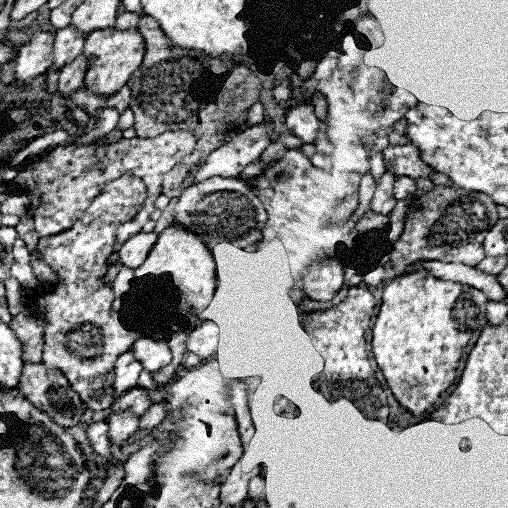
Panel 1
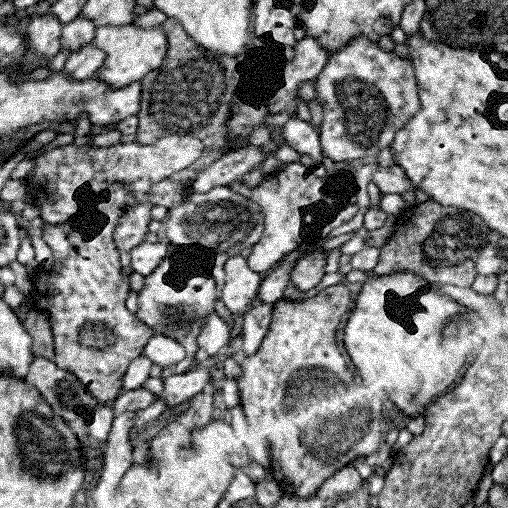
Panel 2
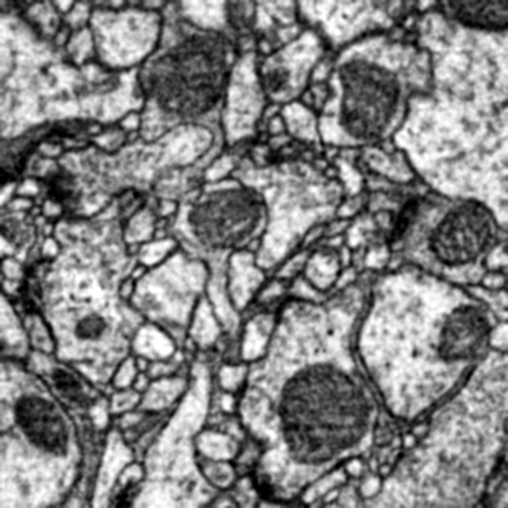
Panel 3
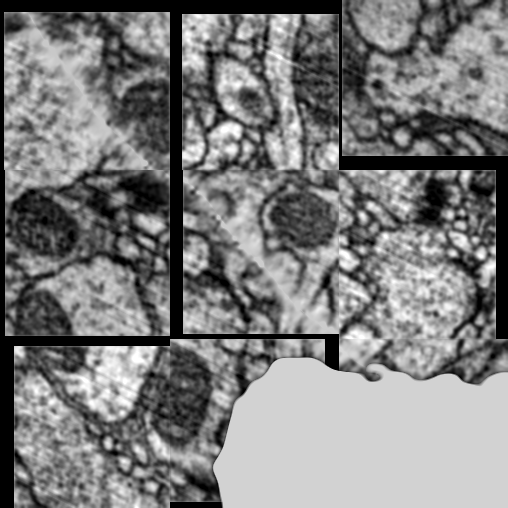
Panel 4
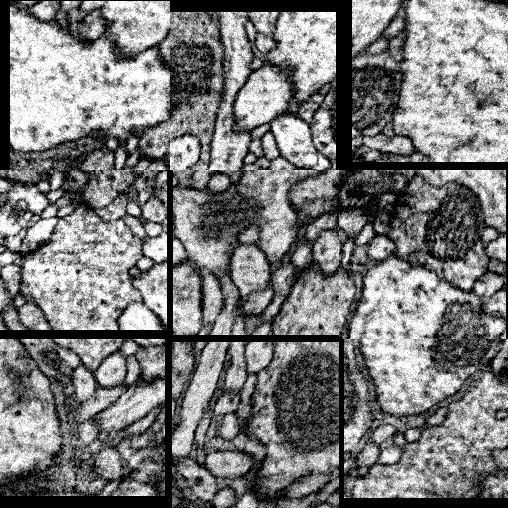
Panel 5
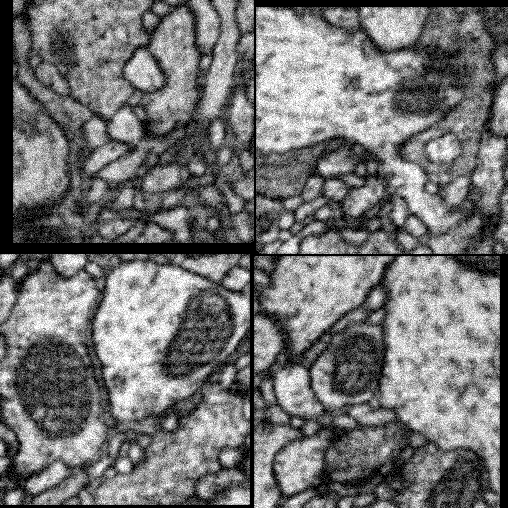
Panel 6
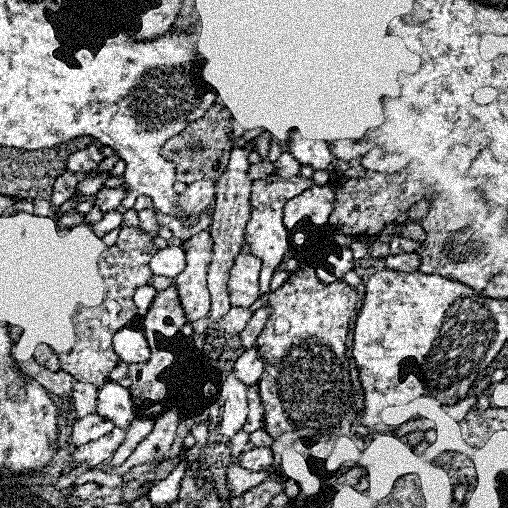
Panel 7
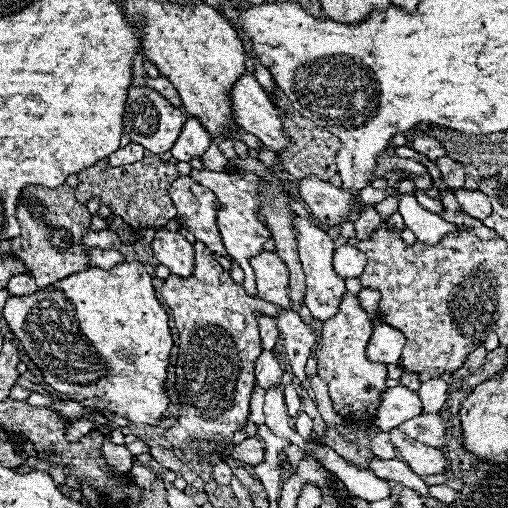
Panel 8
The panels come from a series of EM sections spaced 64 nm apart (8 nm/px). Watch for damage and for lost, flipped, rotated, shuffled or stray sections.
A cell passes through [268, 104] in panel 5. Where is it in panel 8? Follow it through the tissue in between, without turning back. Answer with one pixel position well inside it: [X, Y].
[254, 111]

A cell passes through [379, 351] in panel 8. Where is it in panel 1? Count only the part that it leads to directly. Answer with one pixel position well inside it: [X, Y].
[154, 355]

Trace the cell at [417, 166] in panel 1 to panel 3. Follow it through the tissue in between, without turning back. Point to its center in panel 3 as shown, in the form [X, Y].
[394, 166]

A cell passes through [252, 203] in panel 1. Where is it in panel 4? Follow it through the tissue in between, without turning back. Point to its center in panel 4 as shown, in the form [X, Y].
[315, 222]

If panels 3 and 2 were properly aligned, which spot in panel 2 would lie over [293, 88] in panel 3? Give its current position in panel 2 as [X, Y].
[291, 104]

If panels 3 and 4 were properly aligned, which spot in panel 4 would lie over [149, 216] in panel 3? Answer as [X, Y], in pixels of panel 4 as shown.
[351, 221]

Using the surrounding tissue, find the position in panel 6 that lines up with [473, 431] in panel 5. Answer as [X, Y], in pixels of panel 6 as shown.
[205, 434]

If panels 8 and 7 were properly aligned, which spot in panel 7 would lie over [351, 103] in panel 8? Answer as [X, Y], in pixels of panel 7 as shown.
[154, 111]

